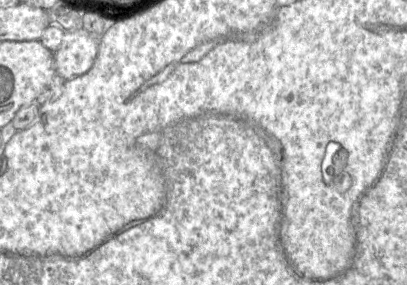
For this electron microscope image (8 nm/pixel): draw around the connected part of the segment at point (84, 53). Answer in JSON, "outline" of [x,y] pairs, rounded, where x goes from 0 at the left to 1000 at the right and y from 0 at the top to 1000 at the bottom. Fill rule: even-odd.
{"outline":[[[209,102],[157,116],[147,165],[133,182],[138,260],[160,281],[172,281],[216,253],[241,193],[241,133]]]}

